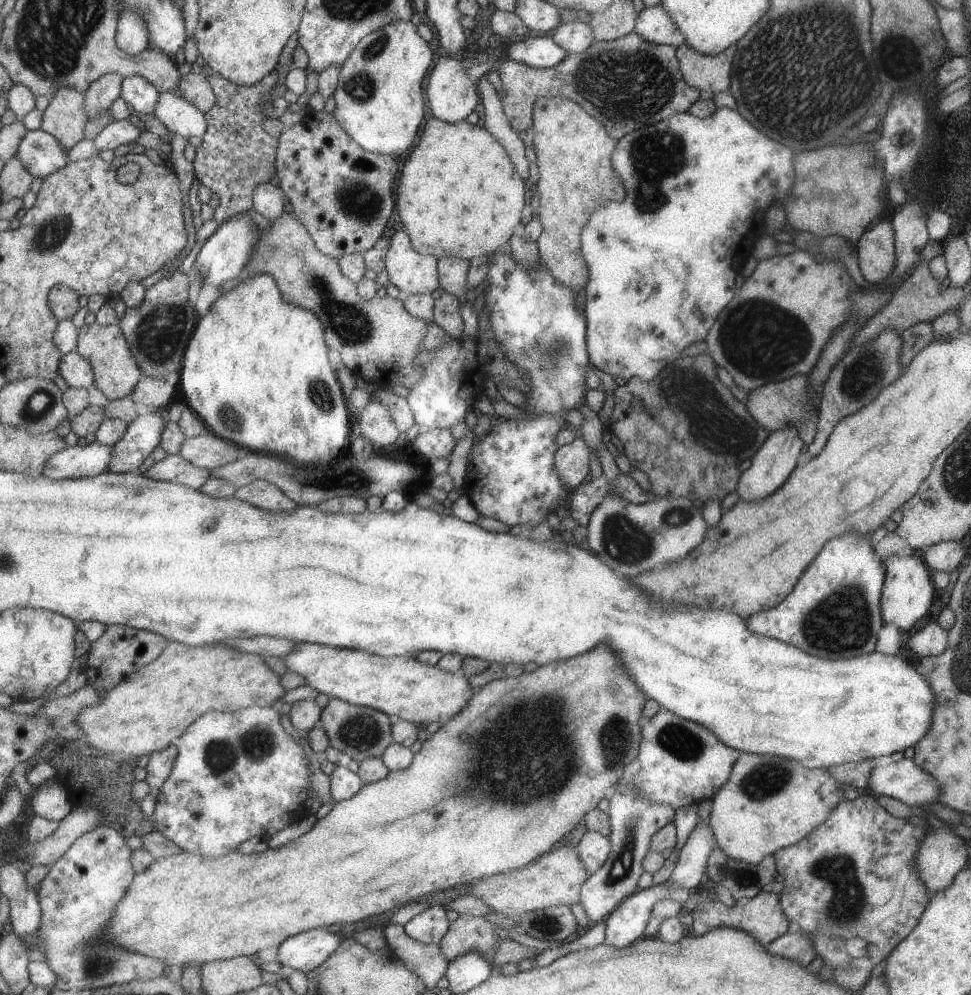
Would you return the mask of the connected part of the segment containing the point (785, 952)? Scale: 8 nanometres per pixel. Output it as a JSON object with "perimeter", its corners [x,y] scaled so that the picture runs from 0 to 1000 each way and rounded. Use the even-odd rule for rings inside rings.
{"perimeter":[[[819,934],[802,941],[802,943],[798,943],[788,952],[788,955],[794,961],[819,965],[825,971],[834,969],[839,963],[837,949],[829,939],[825,939]]]}

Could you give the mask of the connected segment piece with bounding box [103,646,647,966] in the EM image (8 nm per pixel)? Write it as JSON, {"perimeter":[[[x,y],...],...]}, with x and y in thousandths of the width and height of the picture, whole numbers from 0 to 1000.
{"perimeter":[[[615,649],[613,653],[605,653],[605,657],[582,665],[580,663],[567,665],[563,669],[557,669],[555,673],[541,675],[532,681],[521,680],[508,683],[490,693],[484,710],[481,710],[477,716],[456,726],[454,732],[439,744],[436,752],[427,758],[423,770],[418,774],[403,775],[399,782],[376,789],[365,802],[345,806],[341,815],[327,824],[324,832],[314,840],[306,842],[304,846],[289,850],[285,854],[275,854],[258,860],[250,860],[242,856],[230,862],[209,862],[195,857],[180,858],[172,862],[162,862],[151,874],[140,876],[134,894],[131,894],[131,898],[127,901],[127,906],[118,911],[114,926],[110,927],[110,932],[106,935],[110,949],[118,949],[139,959],[164,963],[168,967],[183,971],[195,968],[211,969],[248,961],[263,963],[269,955],[288,951],[300,941],[310,937],[338,932],[345,927],[360,930],[382,921],[390,921],[401,915],[405,916],[423,905],[429,905],[450,894],[477,892],[487,884],[493,885],[544,870],[580,847],[586,836],[600,826],[600,818],[605,819],[614,812],[615,806],[623,800],[625,792],[633,790],[633,786],[641,781],[646,766],[650,766],[650,762],[656,760],[661,737],[656,725],[661,720],[665,704],[666,701],[662,699],[662,695],[654,689],[654,685],[640,669],[637,661],[625,649]]]}

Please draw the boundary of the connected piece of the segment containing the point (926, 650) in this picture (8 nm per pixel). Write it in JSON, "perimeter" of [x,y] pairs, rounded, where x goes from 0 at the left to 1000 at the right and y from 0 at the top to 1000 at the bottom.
{"perimeter":[[[963,625],[955,627],[937,639],[934,649],[946,660],[965,659],[975,651],[975,634]]]}

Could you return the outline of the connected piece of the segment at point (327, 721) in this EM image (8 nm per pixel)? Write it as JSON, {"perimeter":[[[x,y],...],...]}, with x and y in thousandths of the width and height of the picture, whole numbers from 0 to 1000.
{"perimeter":[[[342,702],[337,712],[333,713],[330,730],[339,738],[343,753],[353,756],[371,768],[376,762],[394,761],[402,749],[406,747],[405,730],[411,724],[410,721],[381,711],[364,709],[349,702]]]}

